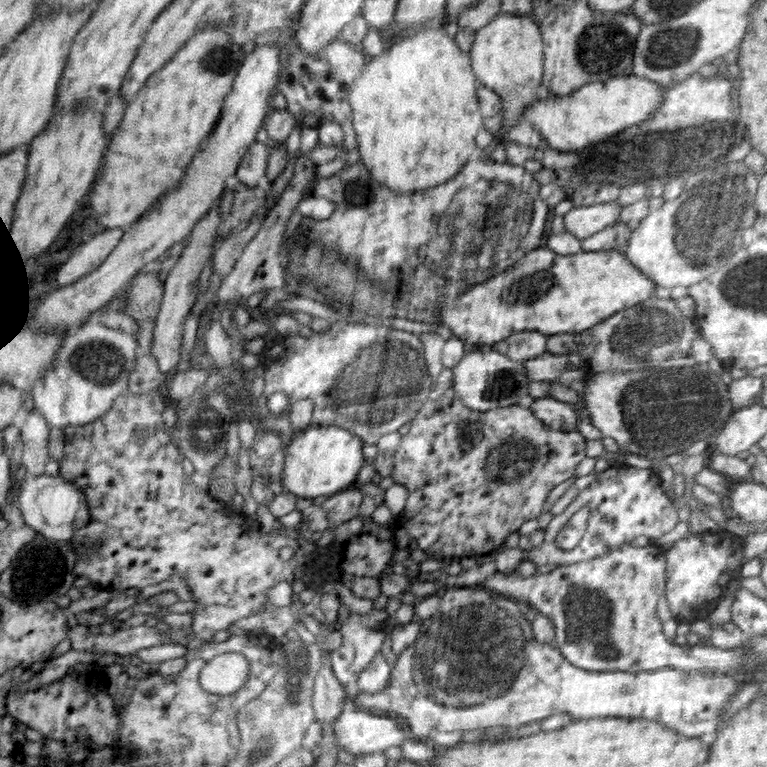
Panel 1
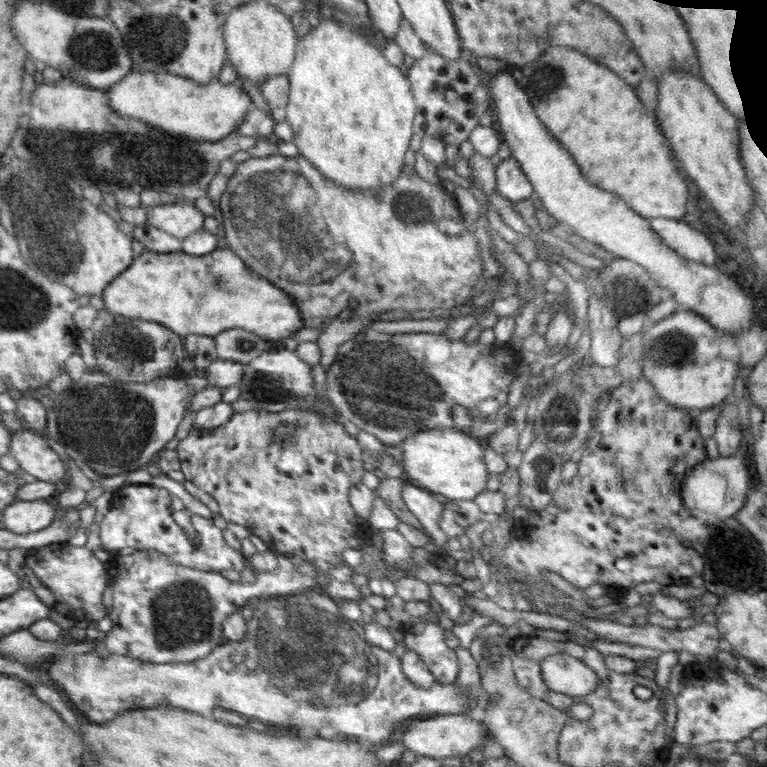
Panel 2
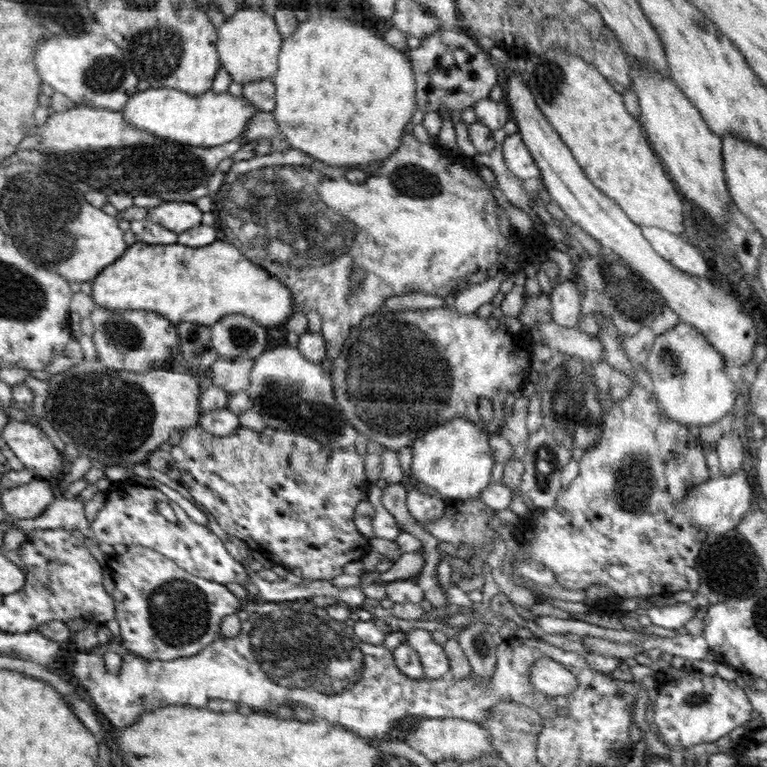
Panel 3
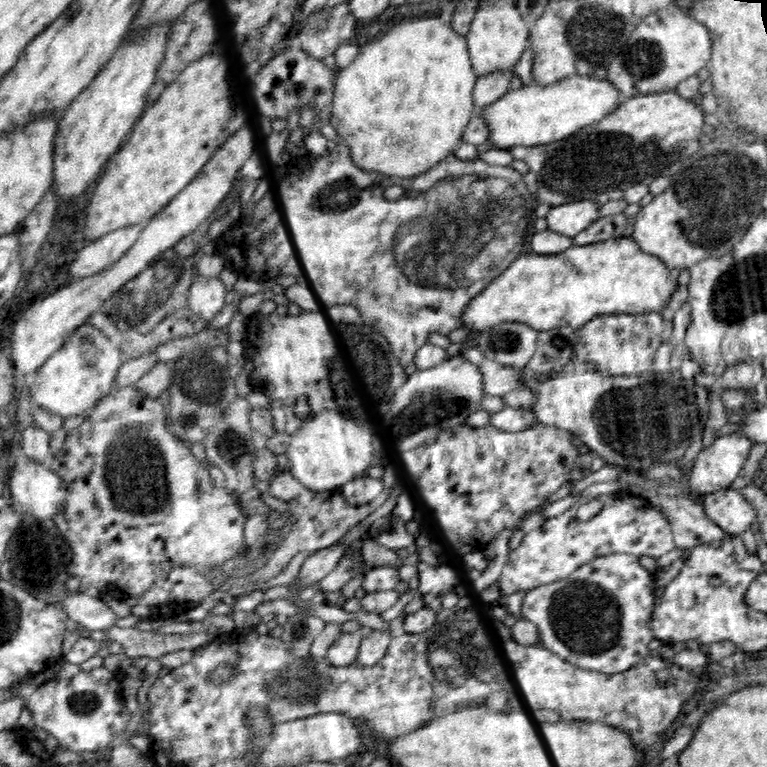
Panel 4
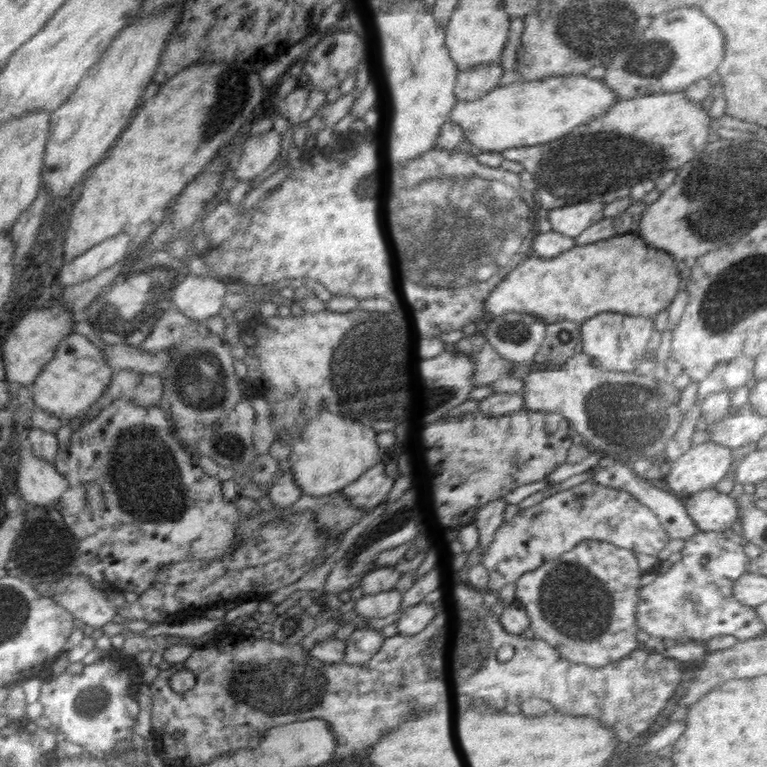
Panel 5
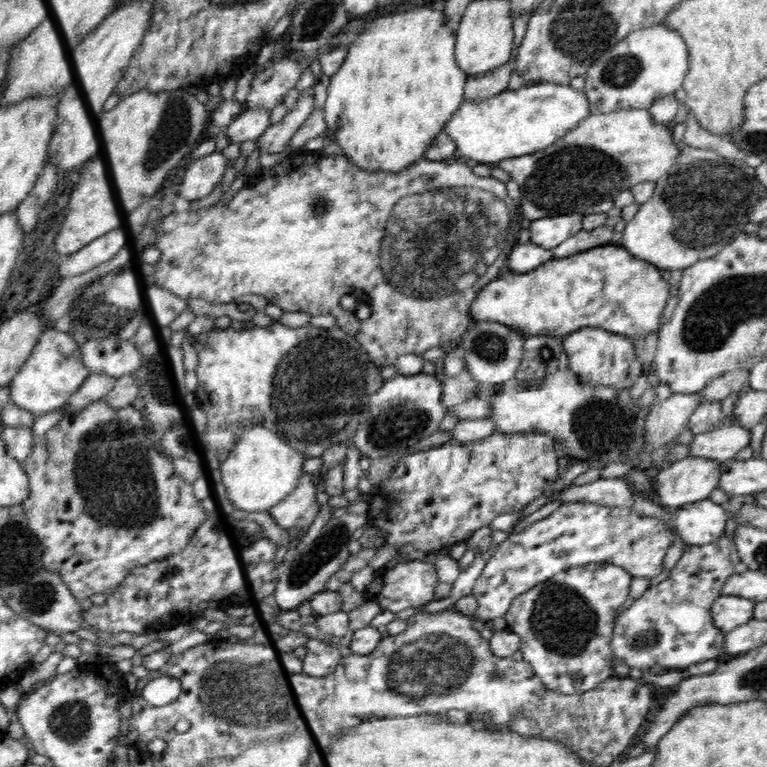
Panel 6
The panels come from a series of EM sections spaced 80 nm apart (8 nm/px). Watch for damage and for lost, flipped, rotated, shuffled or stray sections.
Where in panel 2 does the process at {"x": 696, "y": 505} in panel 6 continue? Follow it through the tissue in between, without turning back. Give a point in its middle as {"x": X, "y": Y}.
{"x": 25, "y": 517}

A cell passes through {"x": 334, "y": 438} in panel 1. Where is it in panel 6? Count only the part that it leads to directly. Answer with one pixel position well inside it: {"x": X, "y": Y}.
{"x": 261, "y": 469}

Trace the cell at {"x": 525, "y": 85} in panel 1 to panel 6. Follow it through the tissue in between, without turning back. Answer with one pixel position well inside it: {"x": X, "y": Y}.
{"x": 482, "y": 41}

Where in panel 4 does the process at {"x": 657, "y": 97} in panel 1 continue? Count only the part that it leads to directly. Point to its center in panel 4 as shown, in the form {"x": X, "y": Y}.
{"x": 535, "y": 115}

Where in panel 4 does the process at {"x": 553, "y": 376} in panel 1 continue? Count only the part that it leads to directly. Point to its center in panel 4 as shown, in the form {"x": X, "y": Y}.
{"x": 497, "y": 381}

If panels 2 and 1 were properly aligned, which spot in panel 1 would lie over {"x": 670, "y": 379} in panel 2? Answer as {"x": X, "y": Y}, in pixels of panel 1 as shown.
{"x": 96, "y": 392}

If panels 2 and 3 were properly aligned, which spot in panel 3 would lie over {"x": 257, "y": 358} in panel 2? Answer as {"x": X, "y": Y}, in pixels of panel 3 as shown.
{"x": 257, "y": 357}

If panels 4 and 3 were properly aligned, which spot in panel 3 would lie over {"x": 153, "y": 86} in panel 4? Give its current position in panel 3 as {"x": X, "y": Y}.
{"x": 627, "y": 92}

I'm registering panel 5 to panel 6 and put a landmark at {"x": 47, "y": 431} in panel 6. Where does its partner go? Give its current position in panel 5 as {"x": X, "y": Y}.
{"x": 71, "y": 431}

